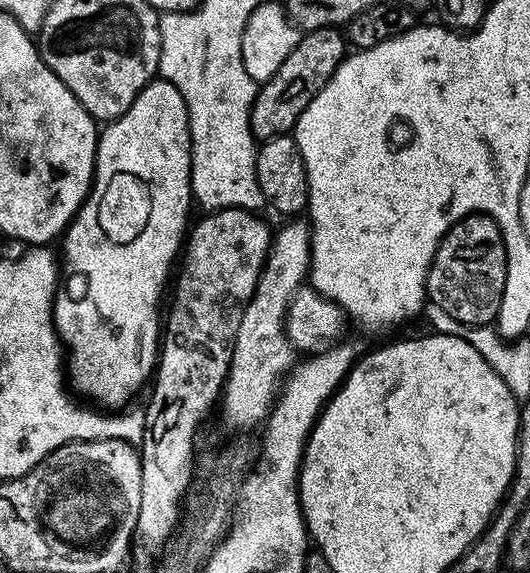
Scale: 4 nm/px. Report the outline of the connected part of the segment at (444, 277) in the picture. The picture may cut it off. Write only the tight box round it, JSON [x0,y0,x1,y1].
[426,214,508,326]

